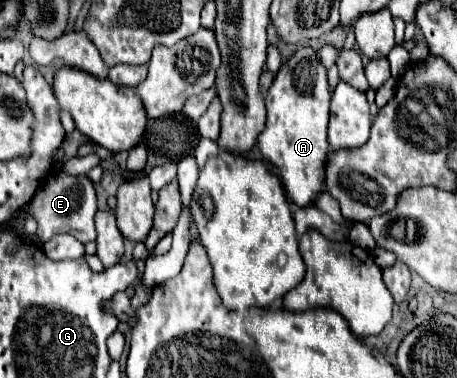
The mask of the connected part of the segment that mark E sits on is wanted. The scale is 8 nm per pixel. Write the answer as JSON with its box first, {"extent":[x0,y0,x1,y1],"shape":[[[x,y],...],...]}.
{"extent":[19,174,97,244],"shape":[[[55,174],[41,186],[33,202],[19,212],[19,218],[35,218],[39,228],[37,228],[37,238],[41,244],[49,242],[55,234],[59,232],[69,232],[75,236],[79,242],[87,244],[97,238],[95,234],[95,214],[97,214],[97,194],[95,186],[87,176],[69,176],[69,174]]]}

